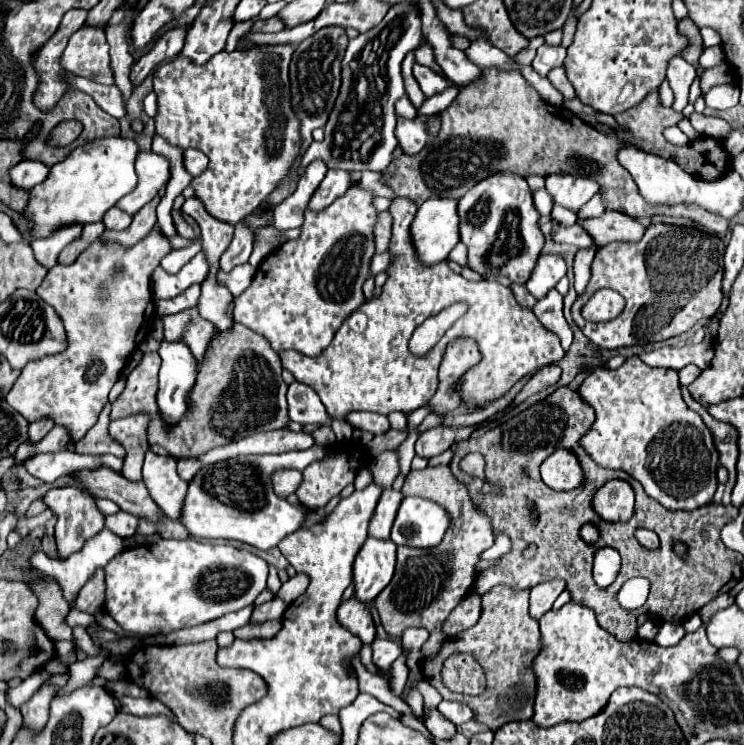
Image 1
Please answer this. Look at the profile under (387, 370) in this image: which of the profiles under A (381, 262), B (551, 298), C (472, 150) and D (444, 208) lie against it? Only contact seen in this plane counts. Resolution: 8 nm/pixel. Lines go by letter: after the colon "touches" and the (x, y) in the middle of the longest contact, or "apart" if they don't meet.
A: touches (389, 259)
B: touches (549, 330)
C: touches (409, 199)
D: touches (413, 246)

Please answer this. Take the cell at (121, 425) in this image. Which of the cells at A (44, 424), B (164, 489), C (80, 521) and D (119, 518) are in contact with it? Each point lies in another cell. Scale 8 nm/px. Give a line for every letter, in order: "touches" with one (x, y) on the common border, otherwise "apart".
A: apart
B: touches (143, 462)
C: apart
D: apart

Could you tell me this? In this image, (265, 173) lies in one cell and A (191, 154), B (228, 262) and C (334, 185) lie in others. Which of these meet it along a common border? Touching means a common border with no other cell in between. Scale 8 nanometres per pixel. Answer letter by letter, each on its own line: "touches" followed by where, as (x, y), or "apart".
A: touches (206, 156)
B: touches (240, 219)
C: apart

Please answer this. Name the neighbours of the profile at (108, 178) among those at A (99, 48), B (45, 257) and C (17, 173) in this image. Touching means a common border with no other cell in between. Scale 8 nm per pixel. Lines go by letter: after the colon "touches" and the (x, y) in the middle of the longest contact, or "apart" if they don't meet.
A: apart
B: touches (55, 234)
C: touches (40, 182)

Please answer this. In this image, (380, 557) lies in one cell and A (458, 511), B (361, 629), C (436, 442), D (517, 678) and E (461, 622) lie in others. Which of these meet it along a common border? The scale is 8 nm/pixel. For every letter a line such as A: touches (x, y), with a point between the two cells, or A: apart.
A: touches (390, 579)
B: touches (360, 600)
C: apart
D: apart
E: apart

